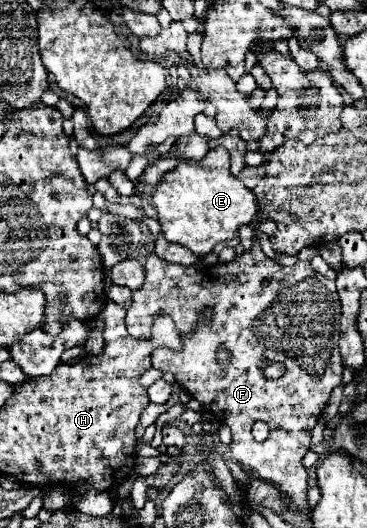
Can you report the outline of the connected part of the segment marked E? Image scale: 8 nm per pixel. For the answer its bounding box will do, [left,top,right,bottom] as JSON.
[151,146,257,258]

